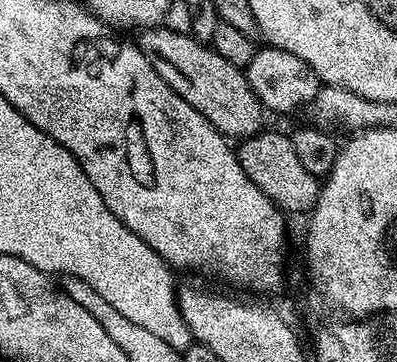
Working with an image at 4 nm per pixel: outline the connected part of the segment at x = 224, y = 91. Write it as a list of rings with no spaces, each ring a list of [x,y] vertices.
[[[160,26],[140,31],[138,36],[139,49],[149,66],[153,66],[169,87],[181,94],[181,98],[185,98],[185,102],[189,102],[189,106],[201,113],[218,132],[228,138],[246,138],[264,131],[265,109],[257,94],[253,94],[244,69],[233,66],[233,62],[225,62],[214,48],[190,34],[175,33]]]

